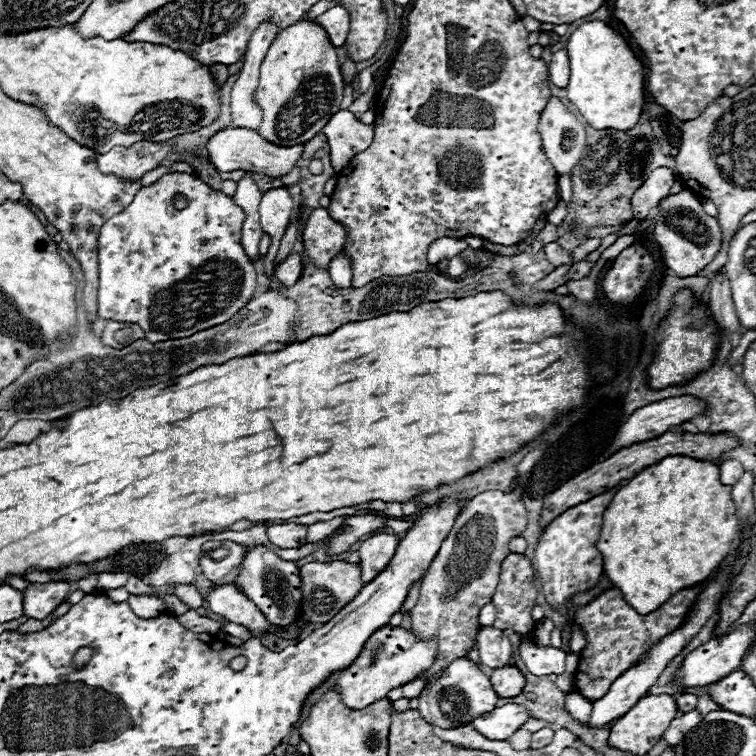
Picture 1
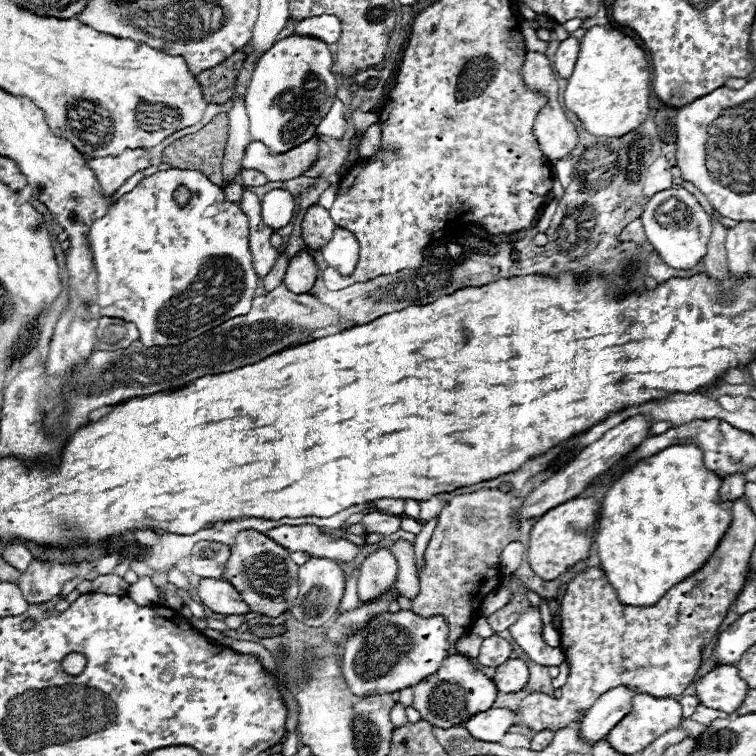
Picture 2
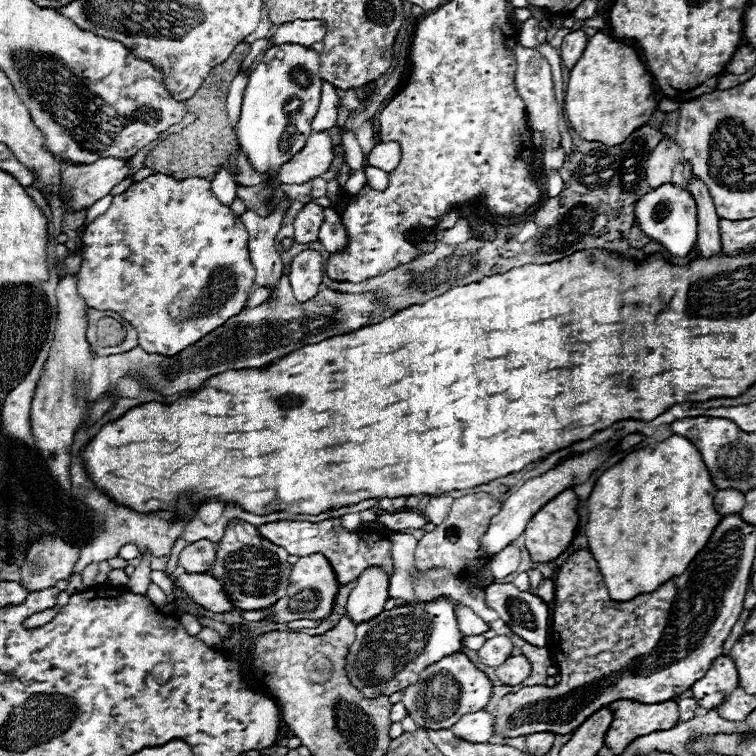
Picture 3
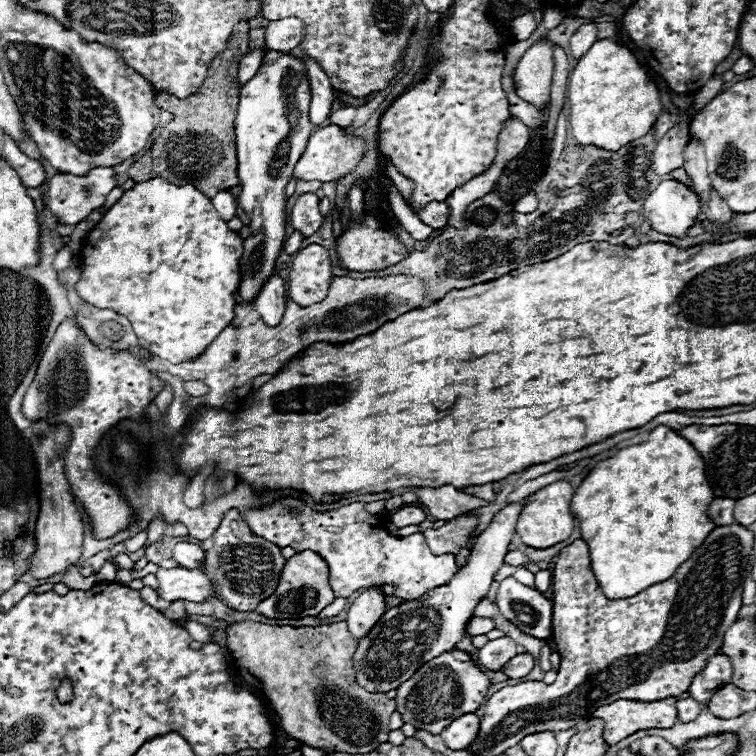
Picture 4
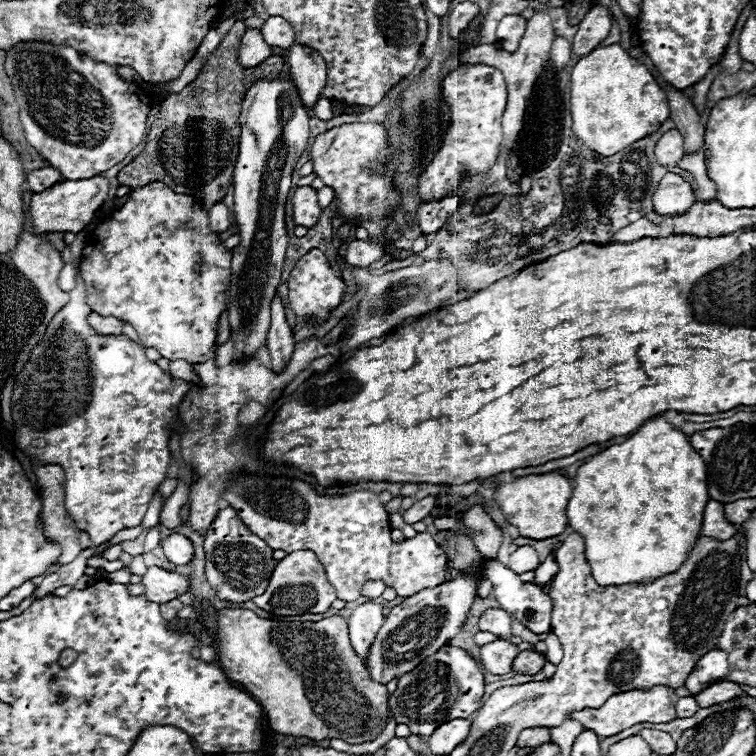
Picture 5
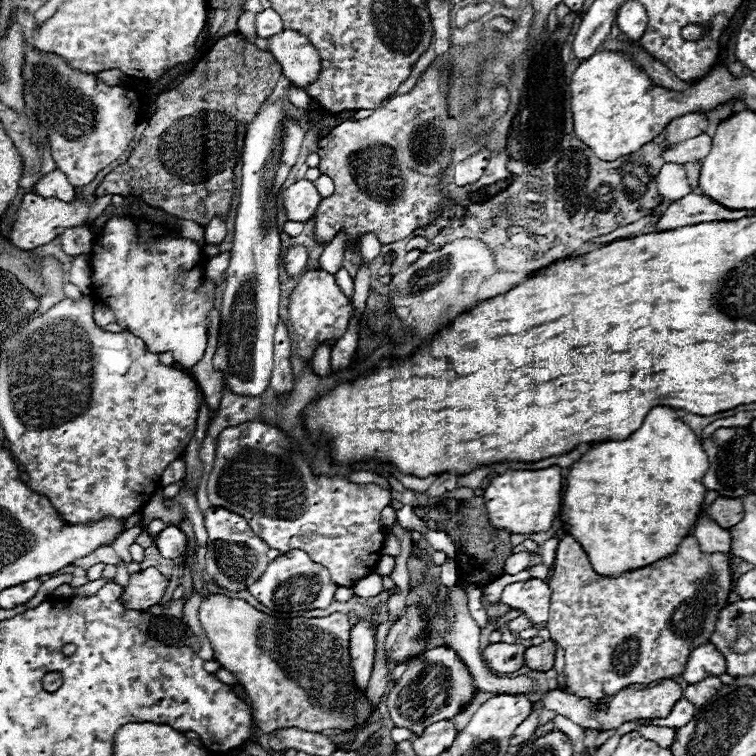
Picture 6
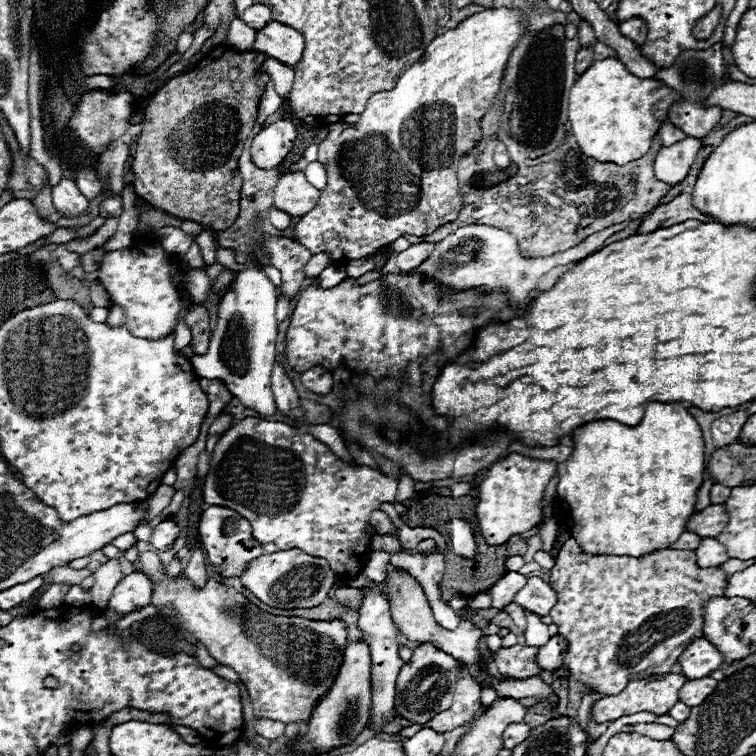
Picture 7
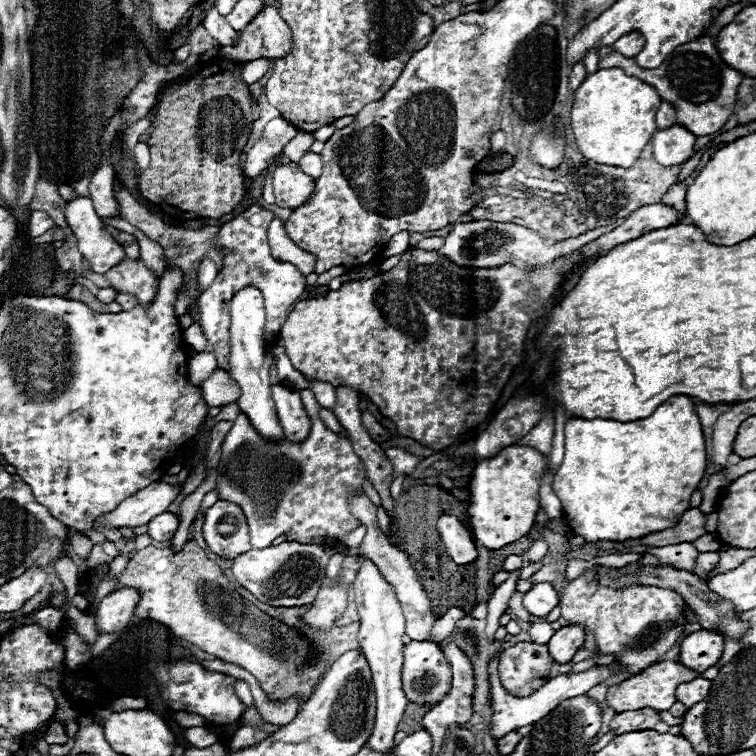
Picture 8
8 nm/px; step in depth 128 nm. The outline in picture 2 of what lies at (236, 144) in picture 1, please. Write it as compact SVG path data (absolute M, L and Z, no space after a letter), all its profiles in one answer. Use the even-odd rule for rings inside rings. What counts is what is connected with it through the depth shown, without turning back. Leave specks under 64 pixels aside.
M310 138L308 142L296 146L296 150L288 150L288 154L272 154L268 146L262 142L250 142L244 150L244 158L240 162L242 168L252 168L264 172L270 182L276 180L292 180L302 176L308 168L312 168L318 158L320 140Z

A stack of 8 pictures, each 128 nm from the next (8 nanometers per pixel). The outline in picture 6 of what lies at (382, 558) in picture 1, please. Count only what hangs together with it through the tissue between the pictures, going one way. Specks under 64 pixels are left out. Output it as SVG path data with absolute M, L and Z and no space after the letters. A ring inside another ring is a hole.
M360 618L352 626L350 634L350 654L354 678L360 688L366 688L376 658L376 626L372 618Z

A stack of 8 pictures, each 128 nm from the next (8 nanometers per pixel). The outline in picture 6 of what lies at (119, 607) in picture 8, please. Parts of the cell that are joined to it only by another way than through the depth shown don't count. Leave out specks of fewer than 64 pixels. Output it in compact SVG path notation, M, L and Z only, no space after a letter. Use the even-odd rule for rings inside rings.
M146 568L130 576L130 584L124 588L122 600L132 610L146 610L162 600L168 588L168 578L156 568Z

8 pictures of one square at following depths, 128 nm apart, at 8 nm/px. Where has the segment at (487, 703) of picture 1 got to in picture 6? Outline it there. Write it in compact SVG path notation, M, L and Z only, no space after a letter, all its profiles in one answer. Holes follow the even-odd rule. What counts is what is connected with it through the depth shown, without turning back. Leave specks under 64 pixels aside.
M446 646L426 650L422 656L408 662L408 668L398 684L394 684L386 696L388 714L398 728L408 728L414 734L422 734L432 722L458 716L474 698L474 680L460 660L460 656Z

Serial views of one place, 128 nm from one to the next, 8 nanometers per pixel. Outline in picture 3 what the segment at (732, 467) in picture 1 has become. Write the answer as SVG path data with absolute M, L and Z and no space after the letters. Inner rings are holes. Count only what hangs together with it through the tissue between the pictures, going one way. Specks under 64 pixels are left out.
M718 490L714 496L714 506L722 516L740 512L744 508L744 494L740 490Z

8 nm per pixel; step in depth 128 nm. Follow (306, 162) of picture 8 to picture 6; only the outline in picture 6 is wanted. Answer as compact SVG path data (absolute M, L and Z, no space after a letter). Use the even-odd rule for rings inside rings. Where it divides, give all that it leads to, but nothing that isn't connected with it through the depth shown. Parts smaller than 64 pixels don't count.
M322 174L322 176L314 182L314 186L316 186L316 190L320 190L320 196L322 196L322 198L328 198L328 196L334 194L334 182L332 182L326 174Z

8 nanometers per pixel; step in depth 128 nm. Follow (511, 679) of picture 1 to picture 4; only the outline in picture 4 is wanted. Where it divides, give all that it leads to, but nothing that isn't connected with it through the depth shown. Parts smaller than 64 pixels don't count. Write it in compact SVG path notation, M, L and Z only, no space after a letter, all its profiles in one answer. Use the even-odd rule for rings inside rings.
M518 654L516 658L512 658L512 660L508 660L506 664L504 664L504 674L508 676L508 678L524 678L530 670L534 668L534 658L530 656L530 654Z

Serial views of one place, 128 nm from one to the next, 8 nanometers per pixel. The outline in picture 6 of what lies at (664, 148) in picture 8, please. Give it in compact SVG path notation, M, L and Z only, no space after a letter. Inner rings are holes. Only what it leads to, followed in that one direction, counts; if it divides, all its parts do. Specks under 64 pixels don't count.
M666 162L656 178L656 184L658 184L658 190L660 190L660 196L668 202L676 202L680 198L684 198L686 194L692 192L688 180L686 180L686 172L684 172L684 166L682 164L672 164L672 162Z

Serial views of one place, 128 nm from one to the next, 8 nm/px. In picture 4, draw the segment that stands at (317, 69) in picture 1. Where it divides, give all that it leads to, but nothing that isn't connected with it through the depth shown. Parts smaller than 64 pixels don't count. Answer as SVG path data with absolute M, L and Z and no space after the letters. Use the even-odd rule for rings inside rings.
M268 50L256 76L240 90L238 114L234 122L238 176L242 180L240 204L250 218L252 240L244 240L242 254L242 284L240 302L250 302L258 296L262 284L276 266L276 258L284 244L286 226L286 196L284 188L292 178L294 164L304 154L314 126L310 124L310 80L302 58L290 52ZM288 146L288 148L278 148Z

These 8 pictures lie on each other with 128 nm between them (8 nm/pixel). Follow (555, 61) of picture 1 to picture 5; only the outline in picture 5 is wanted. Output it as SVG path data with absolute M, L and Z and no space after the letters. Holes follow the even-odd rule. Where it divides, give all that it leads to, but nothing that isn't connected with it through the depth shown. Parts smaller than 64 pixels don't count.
M592 8L580 22L580 28L572 40L572 52L578 56L590 54L610 32L610 14L606 8Z

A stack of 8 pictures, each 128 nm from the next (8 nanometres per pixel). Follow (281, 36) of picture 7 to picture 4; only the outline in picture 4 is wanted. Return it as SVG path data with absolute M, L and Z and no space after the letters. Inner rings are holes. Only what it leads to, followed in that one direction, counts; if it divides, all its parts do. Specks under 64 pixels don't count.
M306 60L306 70L312 86L312 106L310 106L310 122L314 126L320 126L324 120L328 120L332 112L334 102L334 88L330 84L330 78L322 72L322 68L314 60Z

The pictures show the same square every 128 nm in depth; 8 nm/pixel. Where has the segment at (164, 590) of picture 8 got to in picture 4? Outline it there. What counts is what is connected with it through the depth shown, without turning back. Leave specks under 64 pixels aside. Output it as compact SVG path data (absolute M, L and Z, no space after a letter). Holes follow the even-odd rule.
M242 622L228 626L228 650L232 652L235 669L251 686L262 691L270 708L276 712L282 730L312 748L328 748L328 754L344 752L344 754L366 754L376 750L380 744L388 742L388 720L396 710L394 700L390 700L382 692L366 692L358 686L354 678L354 652L356 638L352 638L346 622L324 624L316 628L292 628L292 626L266 626L260 622Z

